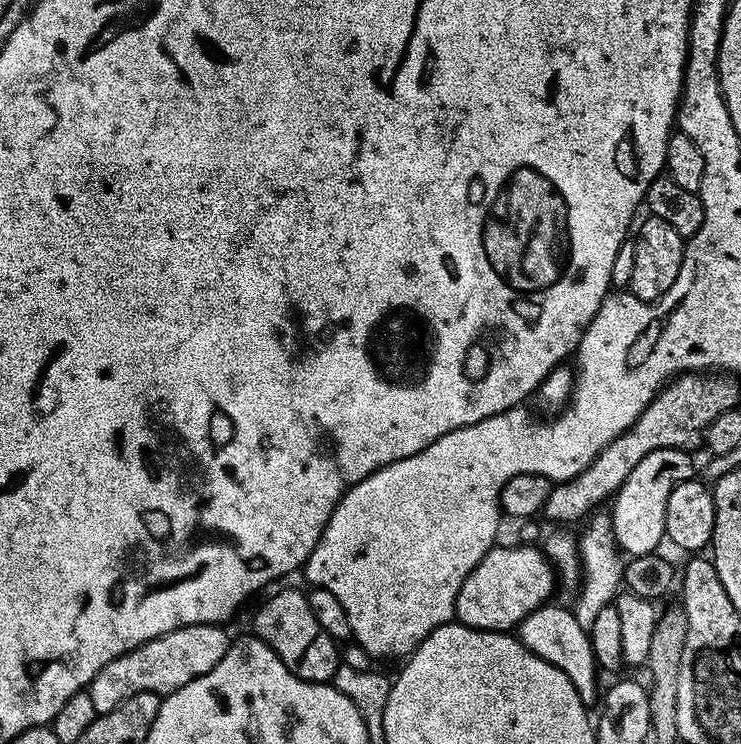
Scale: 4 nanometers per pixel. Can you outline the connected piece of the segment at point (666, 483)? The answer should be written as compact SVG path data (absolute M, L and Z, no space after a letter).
M663 448L654 450L630 470L630 478L615 493L611 501L612 521L610 527L616 536L617 545L629 557L644 556L648 552L659 549L660 540L664 536L664 519L666 518L666 502L674 490L684 480L693 479L692 460L683 448Z

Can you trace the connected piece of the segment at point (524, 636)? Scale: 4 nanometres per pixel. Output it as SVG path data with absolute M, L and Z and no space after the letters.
M547 604L540 607L531 612L518 626L518 638L532 653L558 666L570 678L585 707L593 707L599 701L600 668L594 658L587 629L578 625L576 615L571 609L563 608L560 604Z

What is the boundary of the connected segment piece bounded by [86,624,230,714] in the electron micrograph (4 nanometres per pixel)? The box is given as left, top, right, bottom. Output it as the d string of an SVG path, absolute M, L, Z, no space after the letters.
M187 624L185 628L174 630L170 634L162 634L102 666L92 679L86 691L94 701L97 714L114 710L126 698L143 692L153 692L161 698L177 692L186 682L194 682L194 678L202 678L202 674L210 674L222 658L226 658L230 647L230 639L225 629L218 624Z

